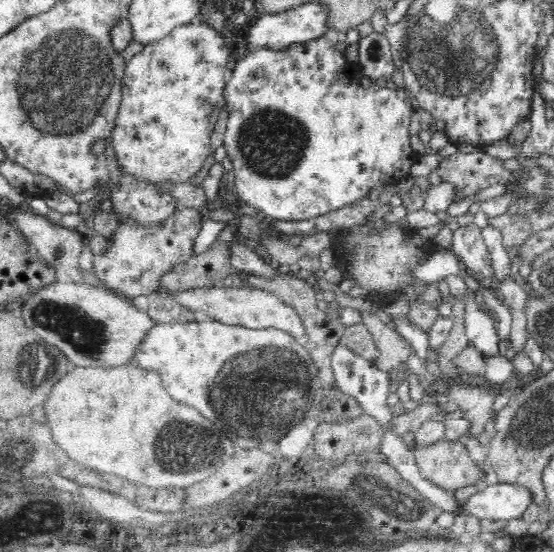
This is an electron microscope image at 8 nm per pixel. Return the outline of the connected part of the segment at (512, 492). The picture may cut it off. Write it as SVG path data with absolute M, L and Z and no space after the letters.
M495 480L488 486L468 498L467 502L458 502L455 514L475 516L505 524L512 518L521 518L532 503L528 489L515 484L500 483Z

